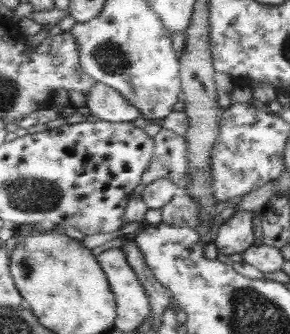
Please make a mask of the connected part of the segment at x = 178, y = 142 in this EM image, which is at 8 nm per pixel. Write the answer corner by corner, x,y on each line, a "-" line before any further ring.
163,127
155,138
155,157
150,170
144,175
144,183
171,179
182,193
191,189
191,148
186,136

